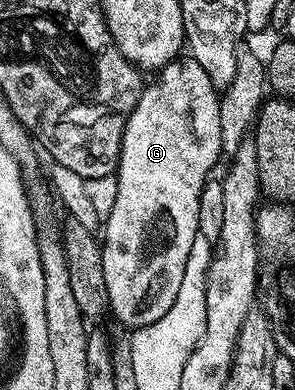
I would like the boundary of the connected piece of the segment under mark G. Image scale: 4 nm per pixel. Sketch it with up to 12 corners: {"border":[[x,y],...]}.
{"border":[[178,57],[123,129],[101,252],[128,329],[175,305],[223,159],[221,95]]}

